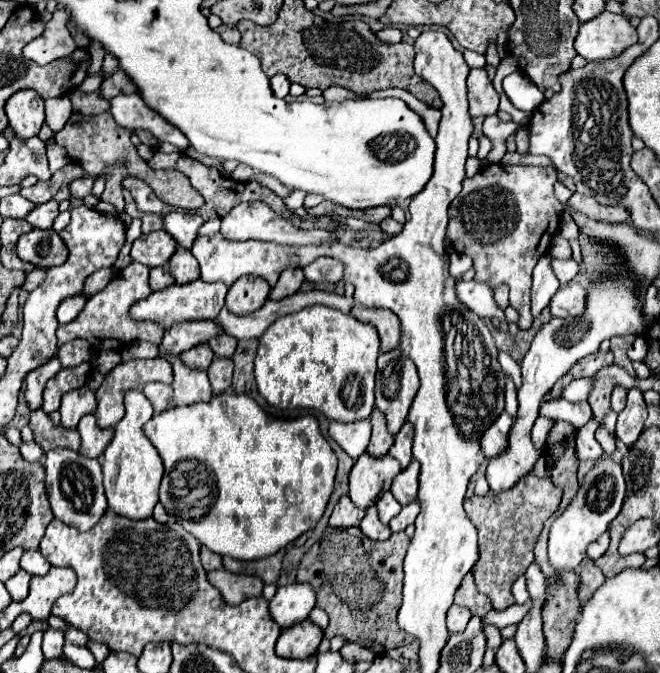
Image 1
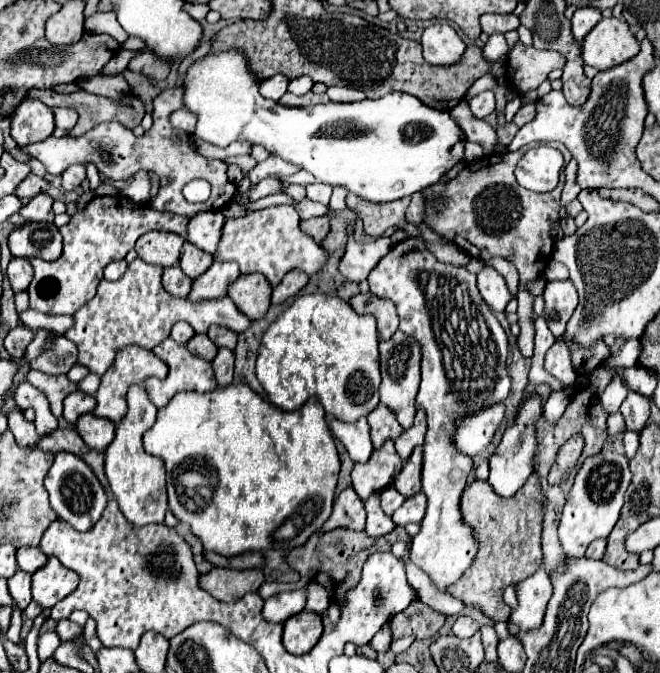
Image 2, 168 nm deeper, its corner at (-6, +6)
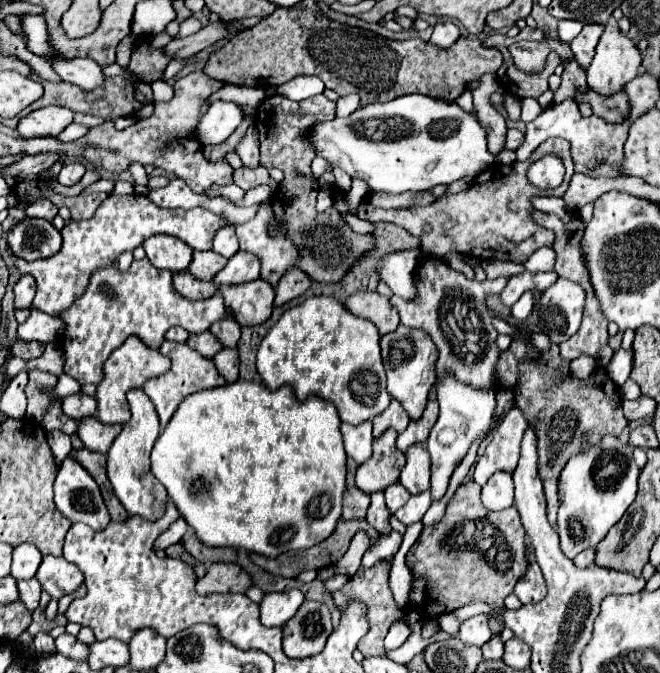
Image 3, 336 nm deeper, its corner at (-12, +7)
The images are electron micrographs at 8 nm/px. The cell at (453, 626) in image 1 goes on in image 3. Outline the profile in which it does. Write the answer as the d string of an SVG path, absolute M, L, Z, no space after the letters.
M478 614L466 622L462 622L458 638L464 644L474 644L474 646L484 646L492 638L492 630L488 626L488 618L484 614Z

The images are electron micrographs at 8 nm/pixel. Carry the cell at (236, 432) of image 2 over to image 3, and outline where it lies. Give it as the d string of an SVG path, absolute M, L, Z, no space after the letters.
M236 380L232 384L214 388L214 390L204 390L188 396L182 400L182 406L176 410L168 426L160 432L154 448L152 448L152 474L164 484L168 490L168 498L176 504L180 510L182 518L188 522L188 526L200 536L200 540L208 546L228 546L228 548L242 548L246 552L256 552L268 558L276 558L284 552L290 550L306 550L322 540L326 540L340 516L342 516L342 492L346 488L346 452L342 446L342 436L340 436L340 418L336 416L334 404L328 404L328 400L320 400L316 396L308 396L304 402L298 402L294 396L294 390L290 386L282 386L278 390L270 390L264 384L258 382L246 382L246 380Z

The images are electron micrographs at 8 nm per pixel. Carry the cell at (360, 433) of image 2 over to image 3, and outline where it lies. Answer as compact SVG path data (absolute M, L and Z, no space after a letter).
M364 422L356 428L352 428L350 424L342 424L340 434L344 438L348 458L352 458L356 464L362 464L372 456L372 422Z

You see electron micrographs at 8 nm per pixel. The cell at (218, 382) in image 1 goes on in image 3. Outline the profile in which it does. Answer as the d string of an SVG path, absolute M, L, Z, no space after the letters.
M224 348L220 350L214 358L214 364L218 372L226 378L226 382L236 382L238 380L238 350L236 348Z

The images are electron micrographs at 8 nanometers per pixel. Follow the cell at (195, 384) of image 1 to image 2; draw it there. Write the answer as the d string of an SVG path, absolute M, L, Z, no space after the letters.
M164 339L164 341L158 343L152 351L170 367L170 373L168 373L166 379L146 379L146 381L144 381L146 393L148 393L150 401L152 401L156 407L164 407L164 405L166 405L176 393L180 393L180 391L206 393L206 391L216 389L216 379L214 379L214 373L212 373L212 363L202 361L200 357L194 357L186 347L178 345L174 339Z

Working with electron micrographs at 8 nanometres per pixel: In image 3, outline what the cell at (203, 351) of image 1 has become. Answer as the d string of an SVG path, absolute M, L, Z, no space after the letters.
M200 332L200 334L192 334L186 344L190 348L194 348L196 352L200 352L204 358L214 358L216 352L220 352L224 346L216 340L216 336L212 336L212 332Z

